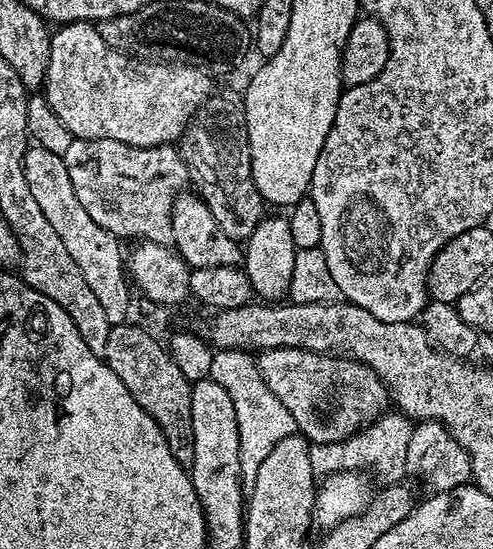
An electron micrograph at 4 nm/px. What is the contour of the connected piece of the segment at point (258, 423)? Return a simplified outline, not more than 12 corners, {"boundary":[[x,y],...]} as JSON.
{"boundary":[[220,376],[239,425],[241,489],[271,449],[297,431],[264,385]]}

